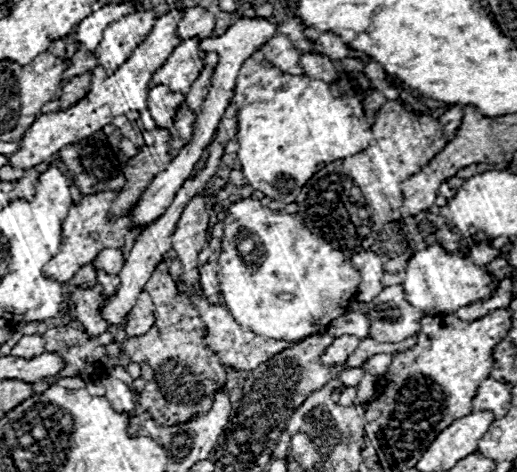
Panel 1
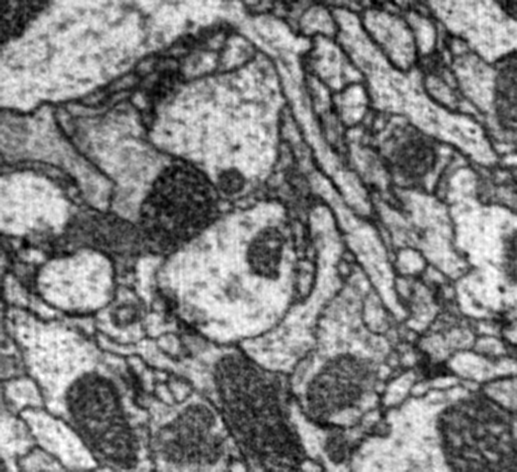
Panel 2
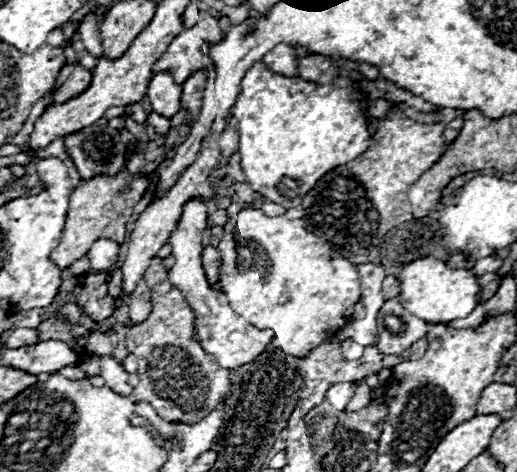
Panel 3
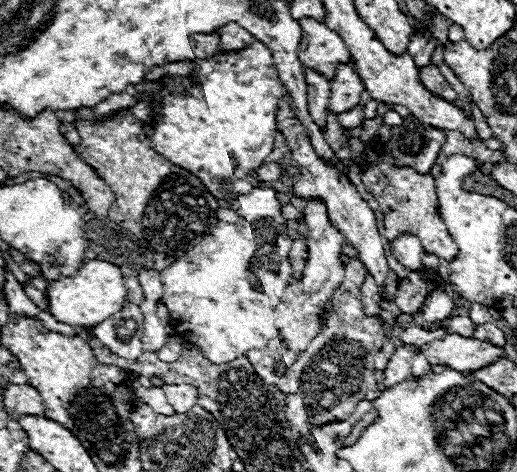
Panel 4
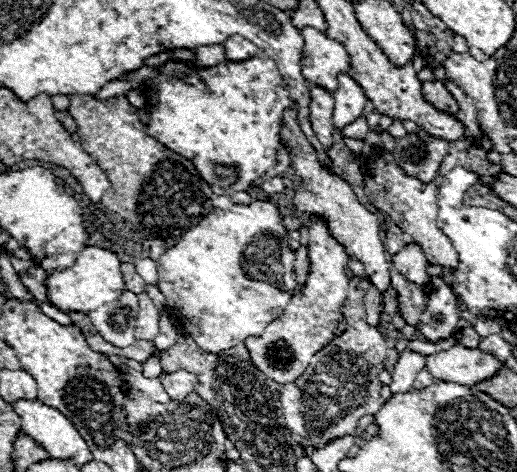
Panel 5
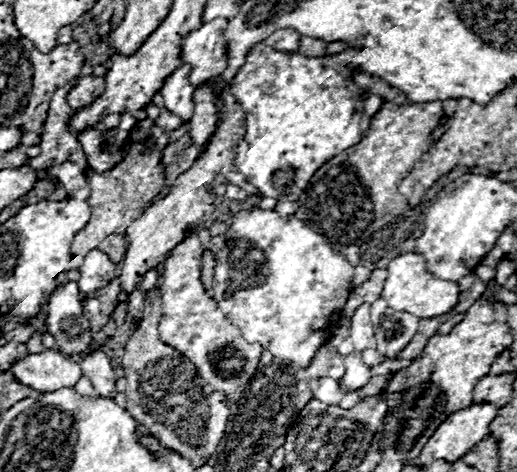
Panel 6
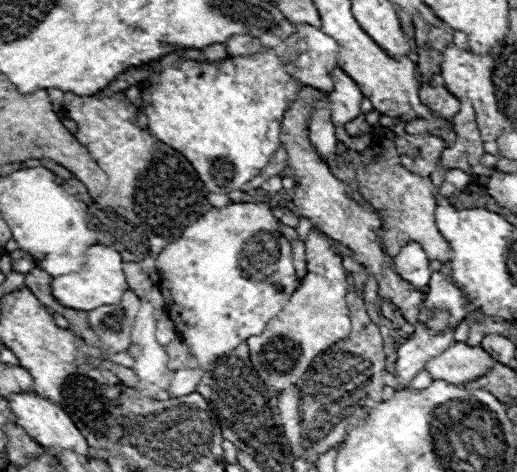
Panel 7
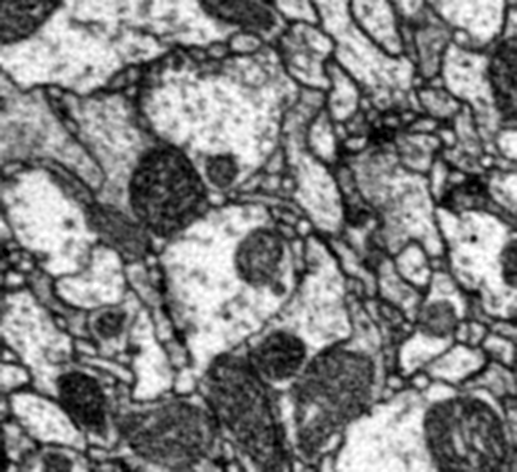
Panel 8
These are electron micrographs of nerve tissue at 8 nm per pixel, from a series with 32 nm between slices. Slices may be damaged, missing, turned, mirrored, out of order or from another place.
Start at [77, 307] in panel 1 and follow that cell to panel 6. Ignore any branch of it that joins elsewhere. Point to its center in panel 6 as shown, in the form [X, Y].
[97, 306]

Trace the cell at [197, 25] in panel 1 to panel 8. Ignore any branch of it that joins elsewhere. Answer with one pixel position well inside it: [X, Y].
[295, 5]

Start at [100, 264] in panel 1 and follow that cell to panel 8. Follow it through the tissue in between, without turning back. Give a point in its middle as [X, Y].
[413, 264]

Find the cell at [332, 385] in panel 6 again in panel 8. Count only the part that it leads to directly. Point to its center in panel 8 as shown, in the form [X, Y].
[230, 271]

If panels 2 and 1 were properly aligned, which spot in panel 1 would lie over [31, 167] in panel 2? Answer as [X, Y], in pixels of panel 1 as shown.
[485, 167]

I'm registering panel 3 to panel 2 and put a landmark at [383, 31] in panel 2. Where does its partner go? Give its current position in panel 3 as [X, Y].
[131, 22]

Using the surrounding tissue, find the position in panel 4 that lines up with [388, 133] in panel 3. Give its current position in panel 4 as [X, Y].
[134, 136]

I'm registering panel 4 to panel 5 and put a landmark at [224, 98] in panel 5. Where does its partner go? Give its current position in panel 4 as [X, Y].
[220, 86]

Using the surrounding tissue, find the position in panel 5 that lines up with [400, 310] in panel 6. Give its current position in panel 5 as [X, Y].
[107, 303]

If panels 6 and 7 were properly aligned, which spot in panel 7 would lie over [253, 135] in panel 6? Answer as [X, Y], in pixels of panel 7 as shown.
[272, 142]

